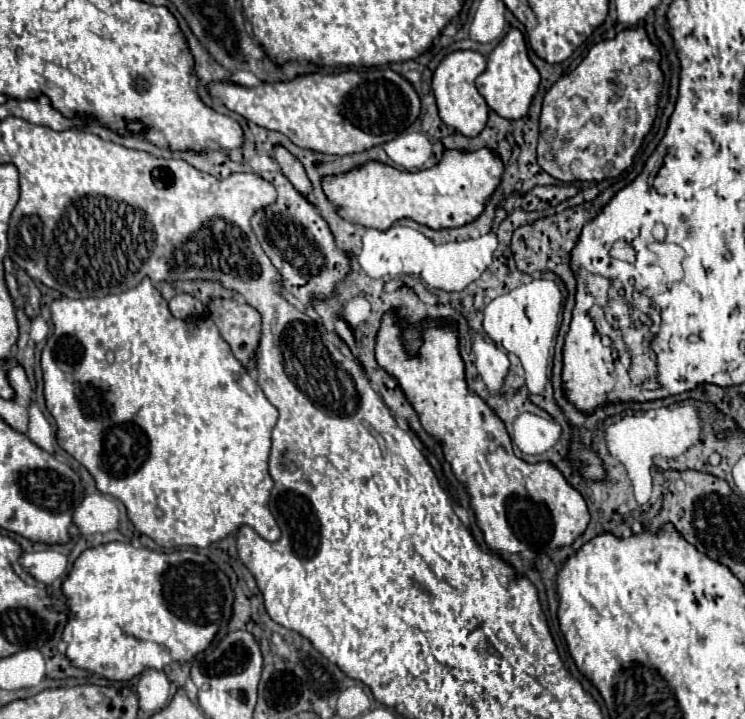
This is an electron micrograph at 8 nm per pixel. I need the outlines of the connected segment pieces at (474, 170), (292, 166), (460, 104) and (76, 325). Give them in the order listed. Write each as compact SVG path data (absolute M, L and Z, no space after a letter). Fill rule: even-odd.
M448 150L444 158L428 170L402 172L380 162L368 162L360 170L326 178L322 182L326 196L338 206L338 214L350 222L388 230L400 218L412 218L434 230L460 228L480 216L488 196L500 182L500 162L488 154L488 150L476 150L472 154L460 154Z
M276 146L276 154L274 154L276 162L280 164L282 172L288 176L288 180L292 182L292 186L302 194L302 196L310 196L312 194L312 182L306 176L304 166L282 146Z
M456 50L456 52L450 52L432 74L432 90L436 96L436 104L438 104L442 122L468 138L480 134L480 130L486 126L486 118L488 118L488 104L486 104L484 96L480 96L480 92L474 84L478 74L482 74L484 70L486 70L486 58L480 52Z
M144 278L144 282L140 282L140 286L132 290L126 290L122 294L110 294L104 298L72 300L64 296L52 304L52 322L54 322L54 334L48 338L42 350L42 372L44 372L46 406L58 426L58 432L56 432L58 446L66 450L70 456L74 456L82 466L88 468L88 472L94 476L96 486L102 494L110 494L126 506L128 518L132 520L138 532L150 536L158 546L164 546L164 548L178 548L178 546L206 548L208 544L218 542L226 538L228 534L236 532L244 524L252 526L262 538L270 542L280 538L280 528L268 508L268 498L270 498L270 490L274 484L268 474L270 434L278 422L278 410L264 396L262 388L256 384L250 372L236 360L228 342L224 342L220 332L216 330L214 322L202 322L202 320L184 322L184 320L174 318L168 310L168 302L152 286L148 278ZM108 352L114 352L112 364L106 358ZM156 510L160 510L162 514L158 516Z

